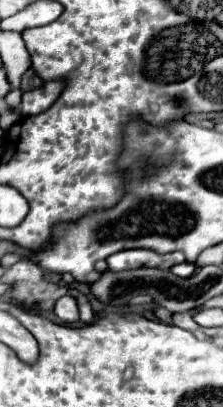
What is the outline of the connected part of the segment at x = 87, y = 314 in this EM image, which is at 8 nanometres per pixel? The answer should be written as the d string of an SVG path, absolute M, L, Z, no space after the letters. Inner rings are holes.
M73 292L73 296L75 296L75 300L79 302L79 306L81 306L81 322L85 322L85 324L91 324L93 322L93 310L91 310L91 304L87 302L87 298L81 294L81 292Z

